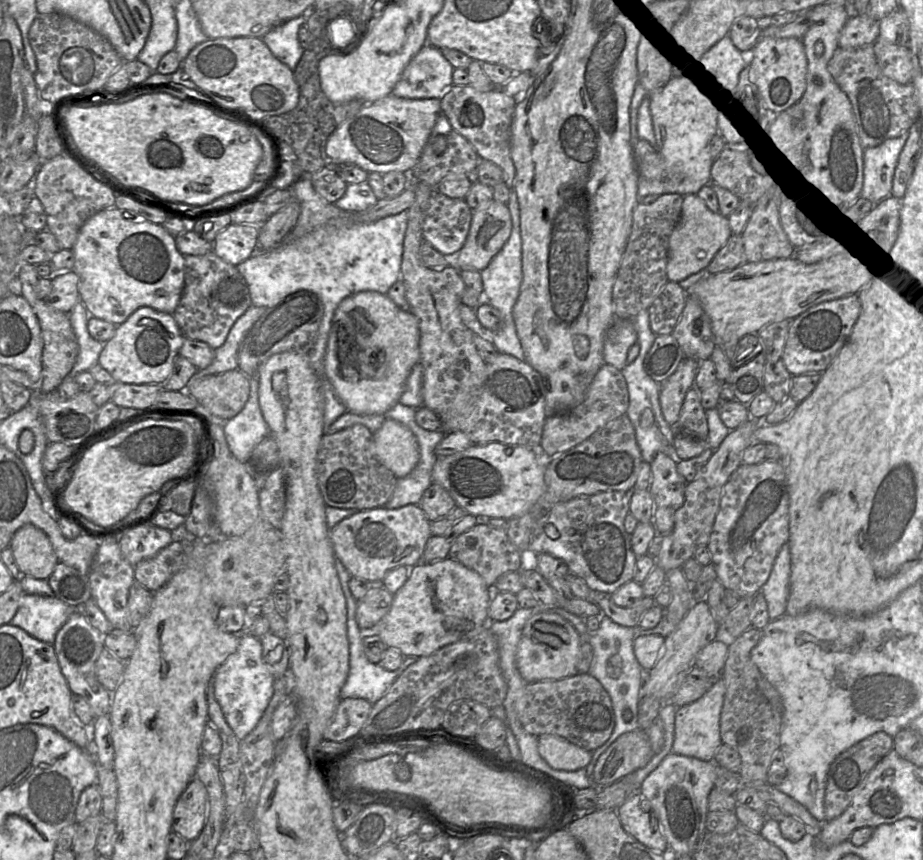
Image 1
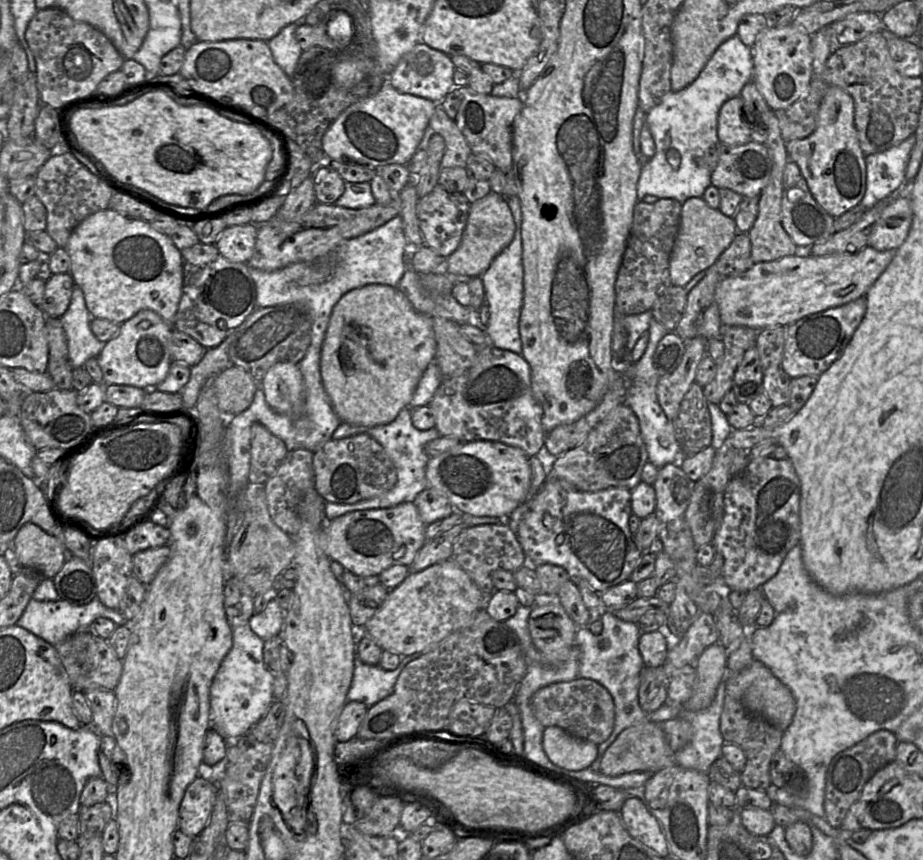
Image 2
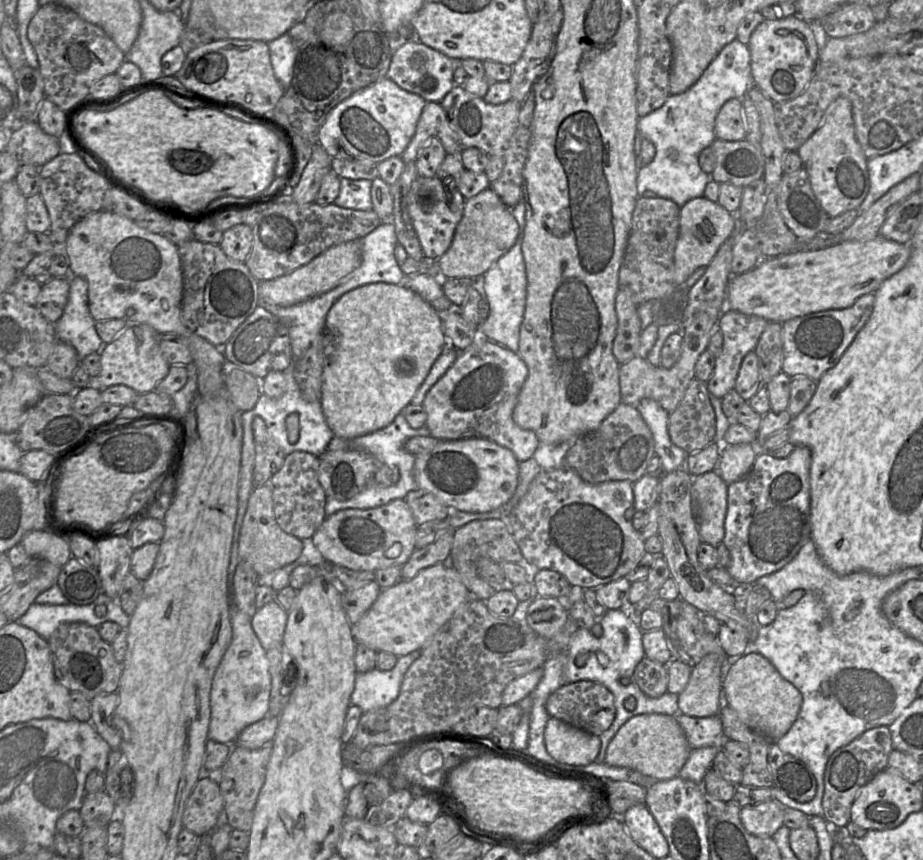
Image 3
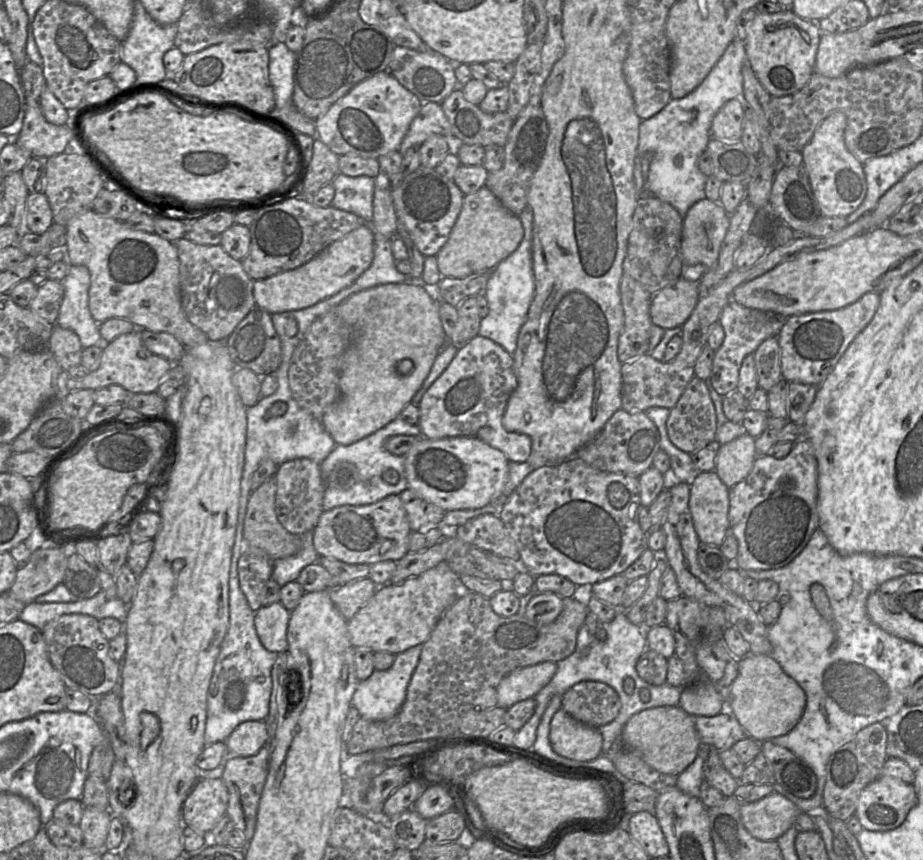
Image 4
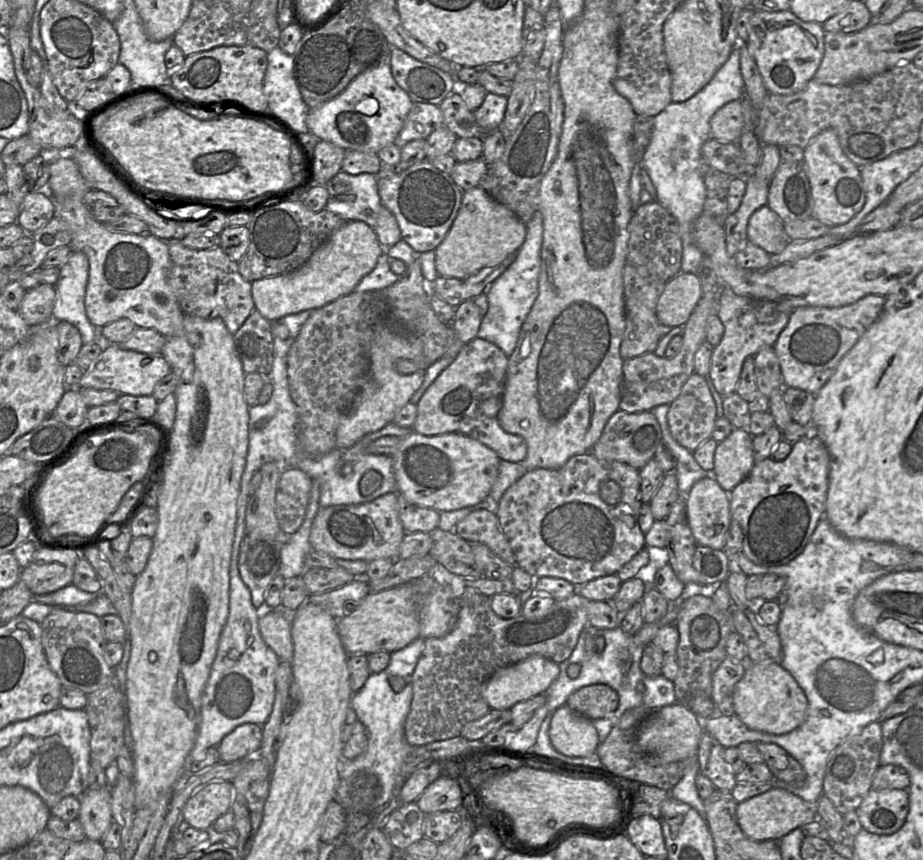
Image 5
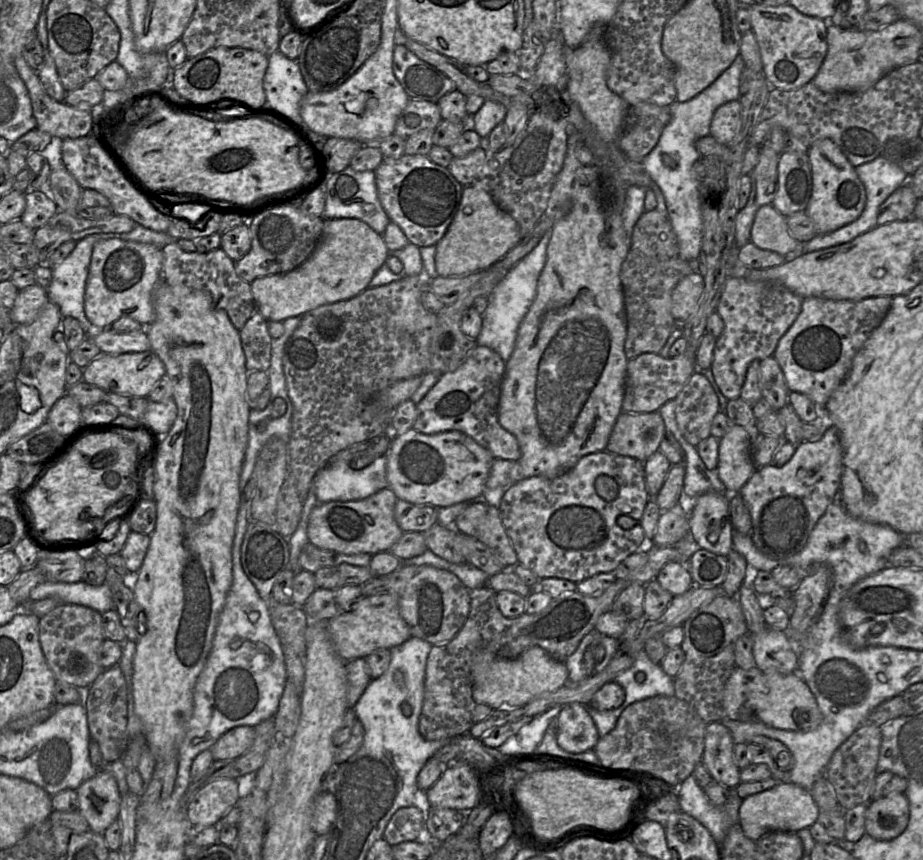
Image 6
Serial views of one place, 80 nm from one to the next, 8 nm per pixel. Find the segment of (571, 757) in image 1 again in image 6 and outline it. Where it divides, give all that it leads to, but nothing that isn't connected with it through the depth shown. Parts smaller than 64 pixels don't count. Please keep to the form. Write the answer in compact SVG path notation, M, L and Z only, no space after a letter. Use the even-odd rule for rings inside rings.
M573 702L562 707L557 716L557 743L566 752L579 754L594 749L599 741L597 727L586 705Z

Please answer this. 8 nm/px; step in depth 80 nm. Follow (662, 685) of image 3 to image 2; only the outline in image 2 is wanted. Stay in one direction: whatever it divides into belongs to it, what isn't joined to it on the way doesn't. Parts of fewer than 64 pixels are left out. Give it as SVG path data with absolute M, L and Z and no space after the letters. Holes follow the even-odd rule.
M643 666L640 672L638 700L645 712L654 712L666 703L669 678L664 667Z

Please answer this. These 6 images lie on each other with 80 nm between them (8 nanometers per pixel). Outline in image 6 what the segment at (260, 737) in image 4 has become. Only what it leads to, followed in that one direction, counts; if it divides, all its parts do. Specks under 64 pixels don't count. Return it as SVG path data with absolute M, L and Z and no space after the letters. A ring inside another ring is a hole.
M237 726L224 733L209 749L214 761L233 760L245 754L255 738L255 727Z

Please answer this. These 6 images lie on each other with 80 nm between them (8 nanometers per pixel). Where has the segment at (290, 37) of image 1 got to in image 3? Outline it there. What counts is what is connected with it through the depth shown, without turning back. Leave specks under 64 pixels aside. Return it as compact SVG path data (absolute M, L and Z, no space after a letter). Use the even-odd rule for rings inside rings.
M288 33L269 42L268 48L274 75L286 90L292 81L297 49L293 46Z

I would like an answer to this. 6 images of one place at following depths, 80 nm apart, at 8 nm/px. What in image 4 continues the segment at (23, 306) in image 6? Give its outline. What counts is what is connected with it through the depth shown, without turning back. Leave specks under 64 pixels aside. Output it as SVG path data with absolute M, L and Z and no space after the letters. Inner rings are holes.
M48 279L38 287L37 294L30 302L29 308L50 324L56 324L63 296L62 282Z

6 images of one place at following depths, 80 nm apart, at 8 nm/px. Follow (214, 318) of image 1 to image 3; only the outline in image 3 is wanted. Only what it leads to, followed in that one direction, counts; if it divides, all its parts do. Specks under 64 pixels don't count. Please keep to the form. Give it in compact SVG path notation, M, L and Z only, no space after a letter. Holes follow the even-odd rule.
M192 238L176 246L183 275L182 322L196 335L222 347L259 305L259 281L244 262L229 258L218 244Z

